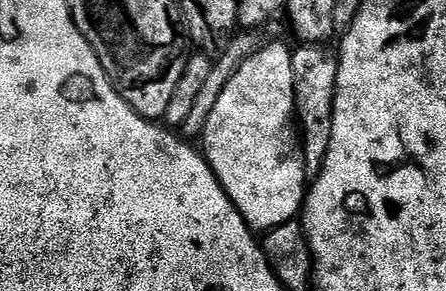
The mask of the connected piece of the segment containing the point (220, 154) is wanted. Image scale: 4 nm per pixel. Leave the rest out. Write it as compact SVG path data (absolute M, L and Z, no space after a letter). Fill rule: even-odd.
M271 41L269 46L257 50L228 80L224 92L216 100L212 112L201 132L200 143L204 157L212 172L224 188L232 204L242 213L242 218L255 232L265 232L299 217L302 203L306 200L308 175L306 158L302 154L299 139L286 138L286 129L295 117L294 77L292 76L291 47L281 46L281 41Z

